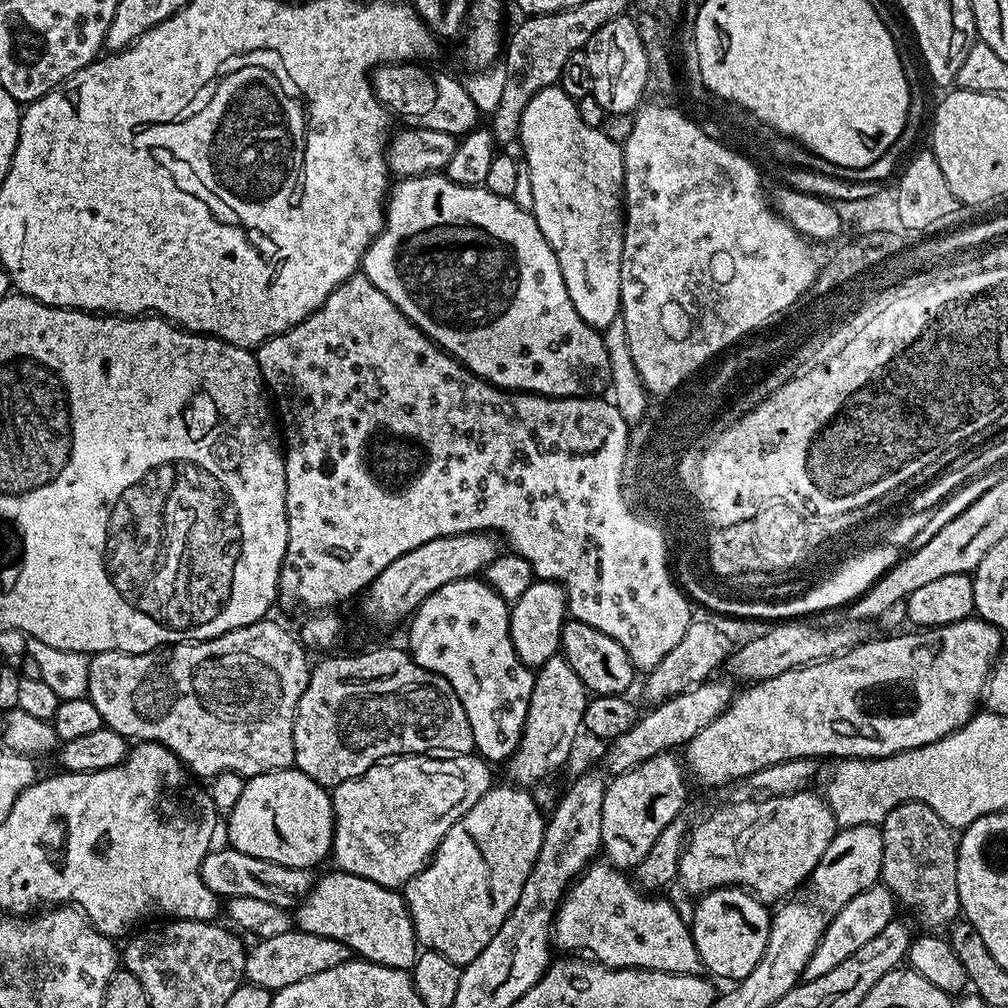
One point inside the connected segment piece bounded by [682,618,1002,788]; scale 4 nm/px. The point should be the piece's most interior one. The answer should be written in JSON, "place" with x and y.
{"place":[882,697]}

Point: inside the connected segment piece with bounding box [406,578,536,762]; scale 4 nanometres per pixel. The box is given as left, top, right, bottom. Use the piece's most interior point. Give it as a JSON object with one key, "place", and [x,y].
{"place":[462,632]}

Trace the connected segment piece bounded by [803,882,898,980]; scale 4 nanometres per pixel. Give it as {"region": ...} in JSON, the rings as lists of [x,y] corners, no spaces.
{"region":[[[877,882],[874,886],[862,890],[862,894],[850,898],[850,902],[835,909],[834,915],[829,919],[810,962],[806,962],[803,979],[813,980],[822,978],[822,974],[830,974],[830,970],[834,970],[834,966],[840,965],[841,962],[846,962],[846,958],[850,958],[854,950],[862,950],[863,944],[870,942],[870,938],[882,934],[882,930],[886,930],[886,926],[897,912],[896,898],[883,882]]]}

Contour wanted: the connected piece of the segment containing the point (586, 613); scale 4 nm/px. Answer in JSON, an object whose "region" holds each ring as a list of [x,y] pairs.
{"region":[[[357,274],[346,282],[342,282],[342,286],[338,286],[330,294],[330,298],[326,298],[326,302],[322,302],[322,306],[315,312],[313,316],[308,316],[298,326],[294,326],[290,331],[278,334],[274,338],[270,338],[266,343],[261,344],[255,349],[256,361],[260,367],[260,373],[264,375],[264,383],[270,393],[271,399],[274,401],[275,411],[278,413],[279,423],[282,425],[282,436],[286,441],[286,451],[284,454],[284,465],[286,466],[286,522],[288,523],[288,541],[286,542],[286,554],[284,561],[280,567],[280,590],[278,593],[279,603],[285,604],[288,608],[296,608],[301,604],[304,608],[312,608],[308,610],[332,610],[343,600],[348,600],[351,596],[359,597],[361,593],[367,589],[374,578],[378,578],[378,574],[382,574],[382,570],[386,570],[386,566],[390,566],[390,562],[394,562],[394,558],[402,558],[402,554],[410,554],[410,550],[418,550],[418,546],[422,546],[426,542],[434,542],[434,538],[446,538],[447,536],[457,536],[458,534],[470,534],[471,532],[491,532],[497,537],[502,538],[505,545],[508,544],[513,553],[526,558],[526,562],[530,562],[533,577],[537,580],[554,580],[557,584],[564,585],[564,593],[568,599],[568,616],[578,622],[586,622],[586,626],[594,626],[594,630],[602,630],[602,634],[610,634],[610,638],[614,638],[614,642],[618,642],[618,646],[622,646],[622,650],[626,650],[627,656],[630,658],[633,667],[642,672],[649,672],[662,658],[666,658],[666,654],[670,650],[674,650],[674,646],[678,646],[678,642],[682,642],[682,634],[686,634],[688,627],[692,625],[694,613],[692,613],[693,605],[690,603],[688,596],[681,591],[680,585],[674,579],[673,569],[670,567],[670,544],[669,541],[661,536],[660,532],[656,532],[656,528],[652,525],[651,519],[639,516],[634,509],[628,505],[628,500],[624,497],[624,480],[626,484],[626,473],[624,471],[624,463],[626,462],[626,454],[628,453],[628,434],[630,426],[622,418],[622,414],[618,414],[618,410],[612,404],[611,399],[595,396],[536,396],[532,392],[514,392],[503,388],[496,388],[489,384],[487,380],[476,376],[469,368],[464,367],[459,360],[455,360],[451,354],[438,347],[436,343],[426,335],[426,333],[414,326],[406,318],[406,314],[402,314],[402,310],[398,310],[398,306],[394,306],[394,302],[390,302],[390,298],[386,298],[386,294],[382,294],[382,290],[378,290],[378,286],[374,286],[374,282],[370,282],[370,278],[363,274]]]}

